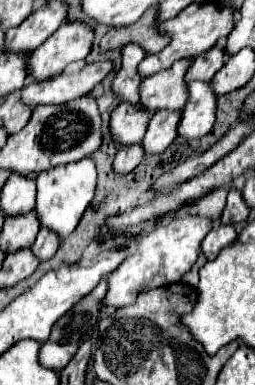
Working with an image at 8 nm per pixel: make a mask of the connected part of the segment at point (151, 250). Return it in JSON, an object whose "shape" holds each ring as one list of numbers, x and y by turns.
{"shape":[[198,214,176,216,168,220,166,226,164,222,158,224,146,238,140,240,138,248,108,276,108,296,104,298,104,304,114,308,130,306,144,290,180,282,180,278,186,272,190,272,190,268,194,266,200,254,200,242,204,240,210,228,212,228,212,220]]}

